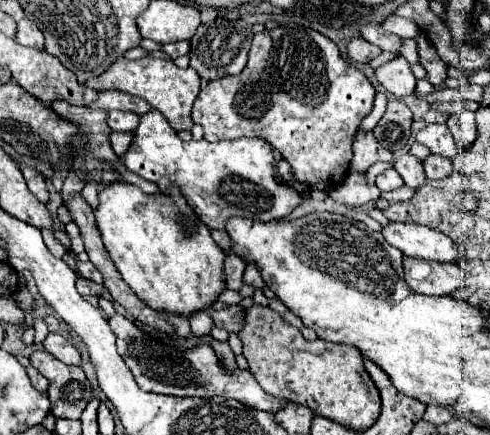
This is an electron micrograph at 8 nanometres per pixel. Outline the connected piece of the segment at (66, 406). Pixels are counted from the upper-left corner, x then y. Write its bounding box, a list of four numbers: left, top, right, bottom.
[30,351,92,419]

